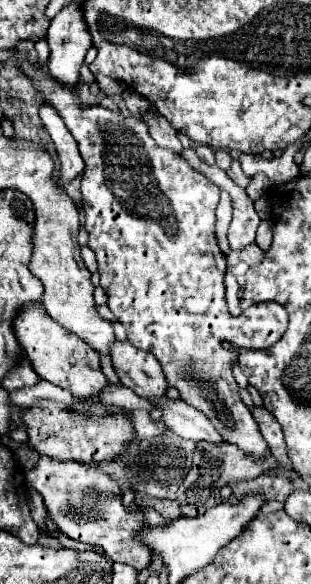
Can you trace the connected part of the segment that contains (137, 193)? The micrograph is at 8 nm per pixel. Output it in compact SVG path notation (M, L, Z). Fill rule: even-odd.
M20 61L20 69L30 69L28 77L32 77L36 87L44 93L44 101L56 107L80 147L80 155L86 163L82 173L82 201L86 213L84 227L90 235L88 247L96 253L98 271L102 275L100 285L108 293L108 307L126 327L128 341L138 349L150 351L162 363L166 379L170 379L170 387L180 391L182 401L198 407L198 411L214 423L224 441L234 443L258 461L270 457L270 445L262 437L250 409L242 403L230 365L242 347L272 347L284 335L288 315L286 309L274 301L248 307L238 317L230 315L224 299L226 261L216 245L214 231L220 189L202 173L194 171L180 155L170 149L156 147L144 121L112 113L100 105L84 107L74 91L54 83L50 73L42 71L38 65ZM224 341L228 341L234 351L224 349Z

